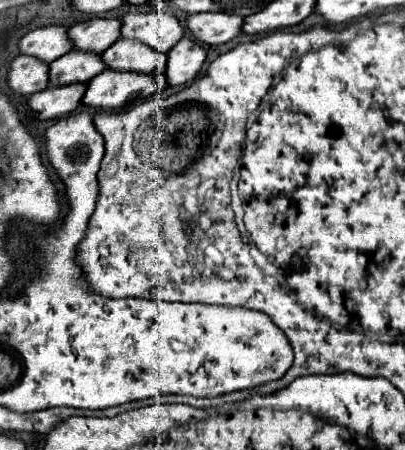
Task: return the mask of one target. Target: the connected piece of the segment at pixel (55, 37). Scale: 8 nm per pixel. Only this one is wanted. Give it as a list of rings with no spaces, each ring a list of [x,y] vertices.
[[[47,26],[27,32],[19,40],[19,54],[35,56],[37,60],[51,64],[69,52],[69,40],[65,40],[65,26]]]

